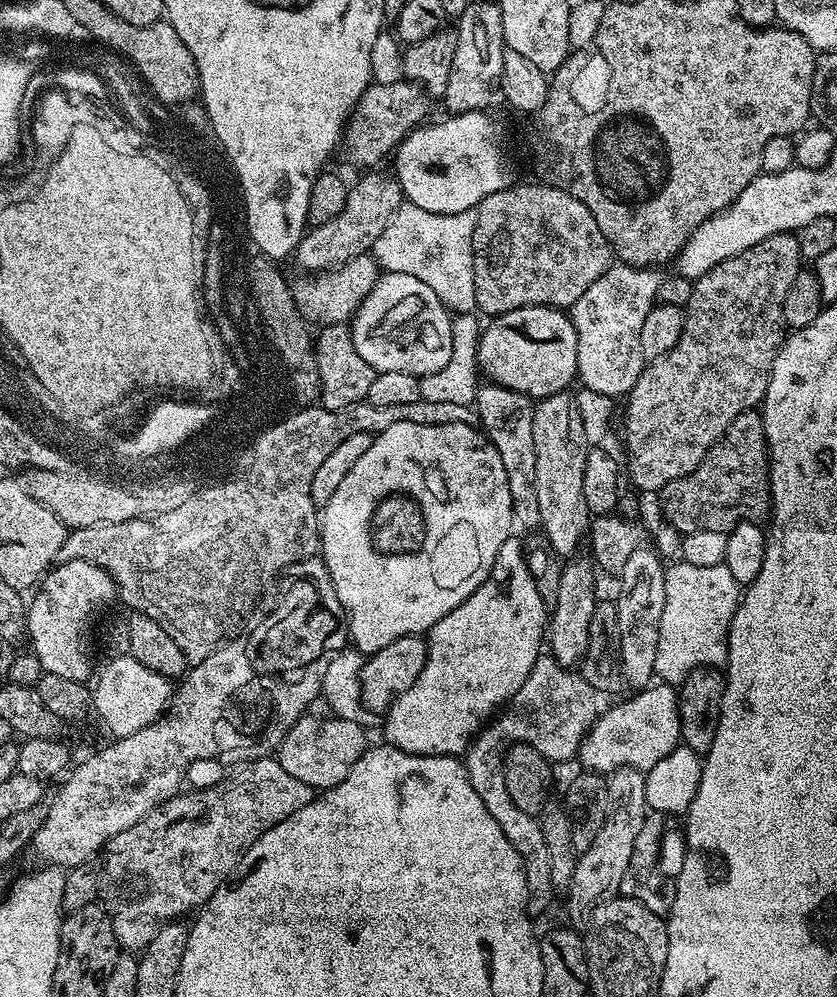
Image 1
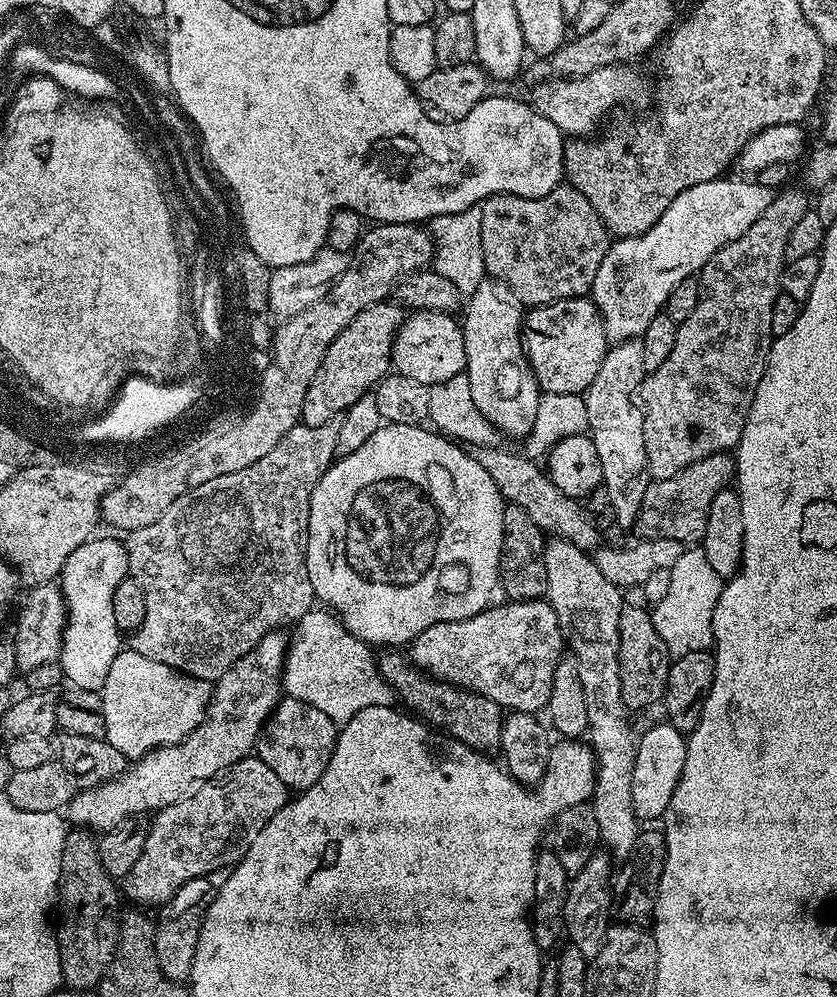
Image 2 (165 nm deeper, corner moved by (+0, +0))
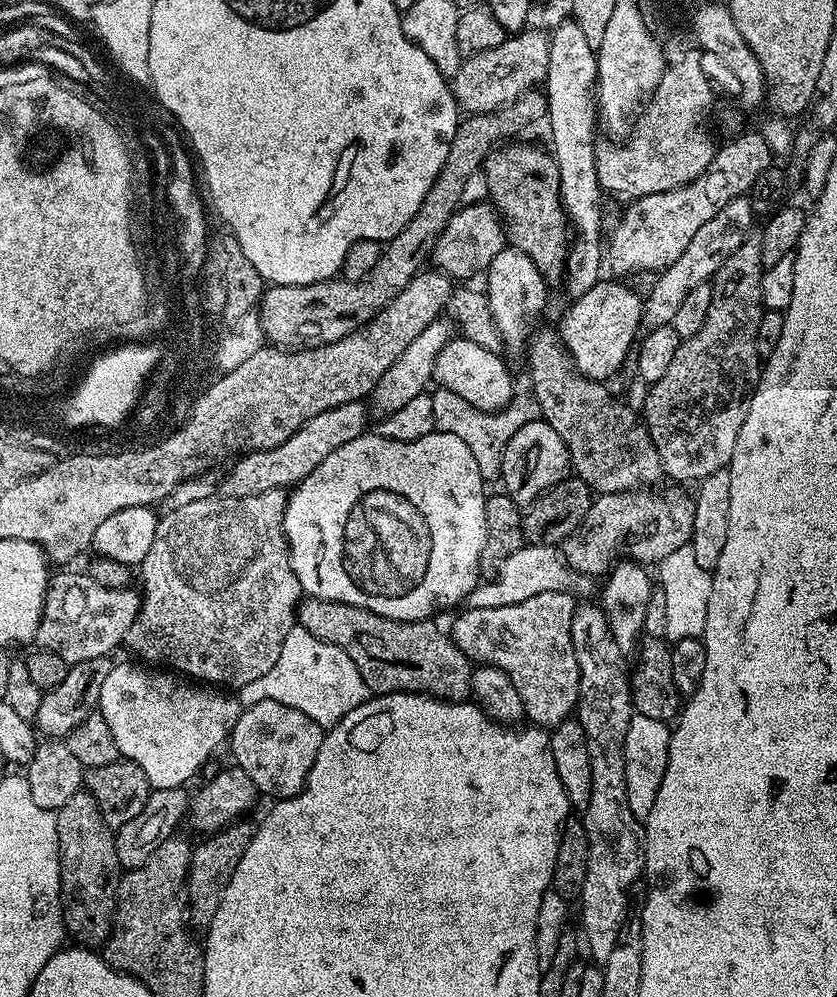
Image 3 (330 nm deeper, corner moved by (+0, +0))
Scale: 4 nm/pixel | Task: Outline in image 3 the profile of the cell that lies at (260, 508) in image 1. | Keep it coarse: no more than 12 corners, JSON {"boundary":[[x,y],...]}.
{"boundary":[[289,493],[172,508],[136,658],[239,690],[302,593]]}

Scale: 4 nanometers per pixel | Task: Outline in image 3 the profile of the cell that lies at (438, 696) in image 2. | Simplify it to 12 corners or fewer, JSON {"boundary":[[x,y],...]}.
{"boundary":[[304,598],[299,627],[369,693],[472,696],[473,661],[435,619]]}

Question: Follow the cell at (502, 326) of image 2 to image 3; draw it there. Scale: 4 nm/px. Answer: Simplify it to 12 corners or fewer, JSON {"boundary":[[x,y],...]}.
{"boundary":[[505,246],[486,273],[503,347],[523,353],[549,281]]}

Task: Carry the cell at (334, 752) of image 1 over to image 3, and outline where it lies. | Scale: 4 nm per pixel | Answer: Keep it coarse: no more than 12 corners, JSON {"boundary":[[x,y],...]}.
{"boundary":[[264,699],[232,727],[235,765],[257,791],[303,791],[325,729]]}

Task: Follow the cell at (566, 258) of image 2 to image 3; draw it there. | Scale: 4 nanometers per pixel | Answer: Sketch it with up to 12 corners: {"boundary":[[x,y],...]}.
{"boundary":[[504,142],[482,169],[511,247],[566,272],[570,225],[551,151]]}

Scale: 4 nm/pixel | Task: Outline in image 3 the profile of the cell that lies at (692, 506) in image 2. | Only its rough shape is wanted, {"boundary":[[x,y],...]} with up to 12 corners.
{"boundary":[[599,493],[562,543],[596,578],[621,555],[652,566],[692,539],[689,493]]}

